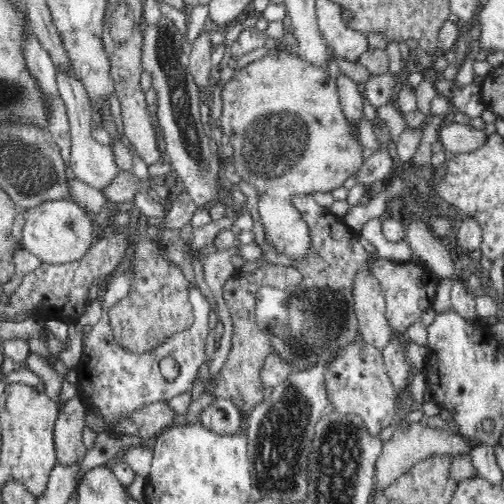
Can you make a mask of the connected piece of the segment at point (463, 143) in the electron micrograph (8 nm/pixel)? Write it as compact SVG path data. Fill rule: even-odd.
M452 122L441 126L438 139L445 150L457 154L467 153L480 147L487 141L487 136L484 131L475 129L471 125Z

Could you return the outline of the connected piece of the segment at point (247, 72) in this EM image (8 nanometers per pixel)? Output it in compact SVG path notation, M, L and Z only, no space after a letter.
M270 50L266 55L258 60L248 60L248 64L244 64L243 68L235 68L233 76L228 76L228 80L224 80L224 84L220 84L220 112L219 127L224 135L228 136L228 140L233 146L233 157L229 163L233 164L237 174L250 185L258 187L259 194L259 214L261 222L265 229L265 236L269 240L271 246L275 246L280 253L292 256L295 260L304 260L304 256L308 256L308 252L312 251L312 241L310 241L310 229L304 224L301 216L290 207L292 197L300 193L313 194L315 192L332 192L334 188L340 188L350 178L352 174L362 166L362 148L356 135L352 133L352 126L348 123L348 118L344 115L343 108L340 104L339 93L337 92L337 84L335 78L328 78L327 69L313 65L310 61L305 61L296 53L287 53L286 51Z

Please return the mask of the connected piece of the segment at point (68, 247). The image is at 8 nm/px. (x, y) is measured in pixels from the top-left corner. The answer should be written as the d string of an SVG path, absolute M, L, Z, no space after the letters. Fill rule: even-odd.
M53 199L43 202L43 204L36 207L32 207L24 213L26 214L26 222L24 222L24 228L22 230L22 244L28 251L32 252L34 256L37 256L42 263L50 265L76 263L83 258L88 248L91 248L97 234L95 226L89 218L89 214L80 206L77 206L72 200Z

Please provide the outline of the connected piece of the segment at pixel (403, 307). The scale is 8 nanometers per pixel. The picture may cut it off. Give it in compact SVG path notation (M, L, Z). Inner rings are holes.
M378 257L373 260L369 270L373 272L382 287L385 298L385 318L393 330L406 333L409 326L415 322L421 322L424 312L432 306L436 298L436 288L439 280L428 280L426 276L432 276L432 272L420 262L395 263Z

